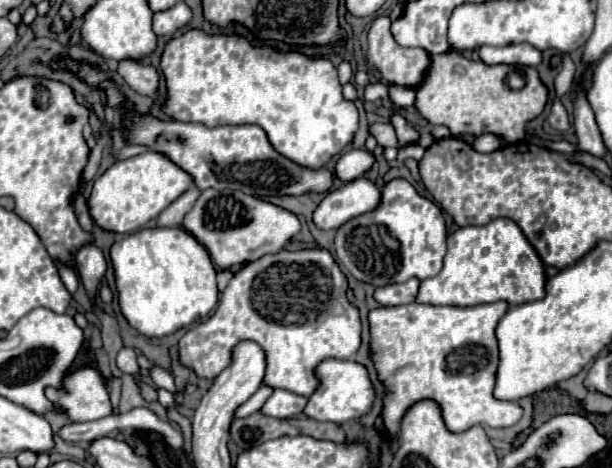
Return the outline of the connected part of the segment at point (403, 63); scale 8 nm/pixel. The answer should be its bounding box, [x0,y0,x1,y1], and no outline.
[366,16,430,88]

